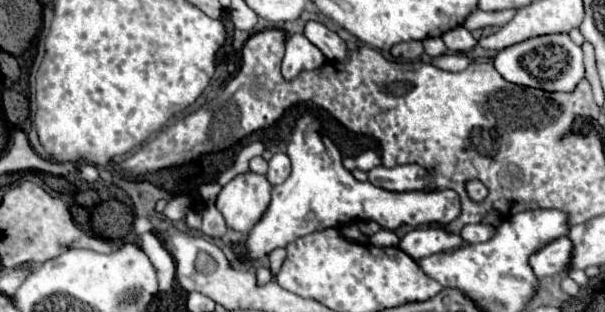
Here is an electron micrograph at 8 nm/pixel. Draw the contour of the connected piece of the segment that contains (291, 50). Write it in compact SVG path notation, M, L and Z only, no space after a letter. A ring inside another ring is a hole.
M303 33L291 35L287 39L287 51L281 65L285 79L297 77L305 69L317 69L323 63L325 63L325 55Z

